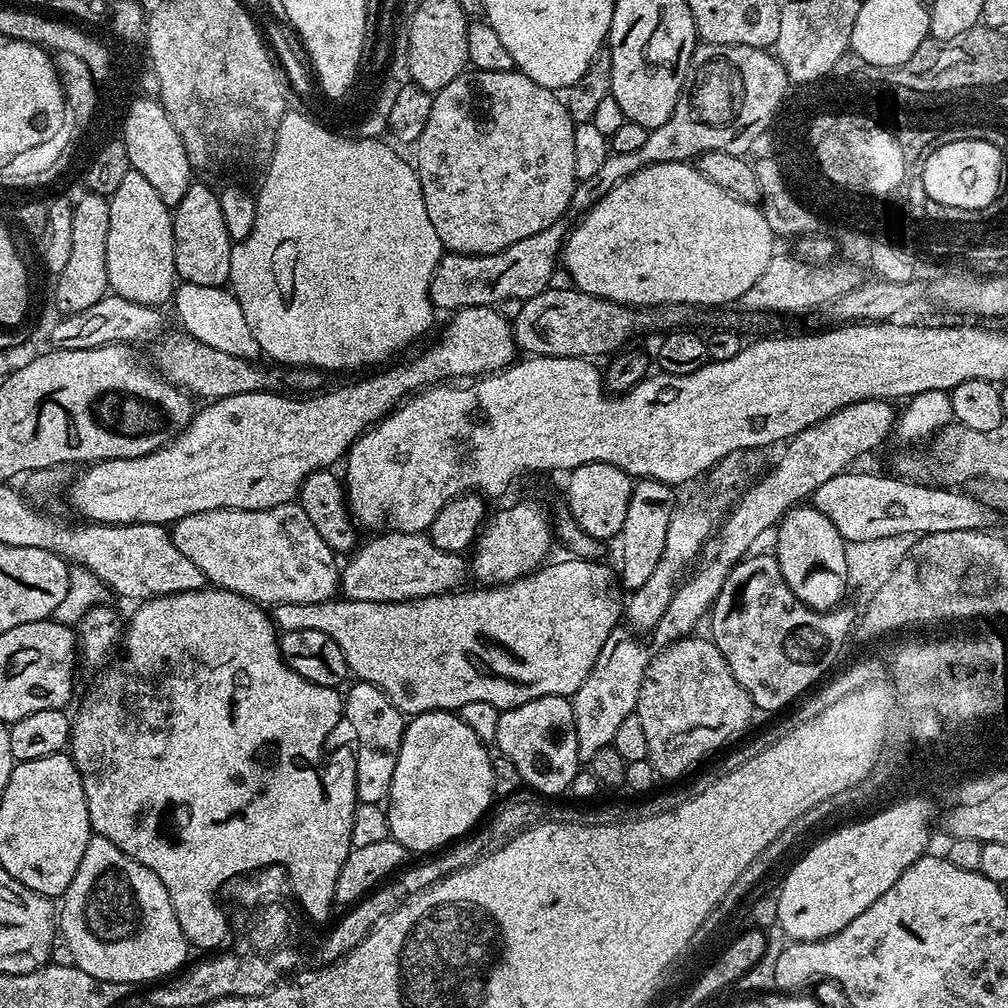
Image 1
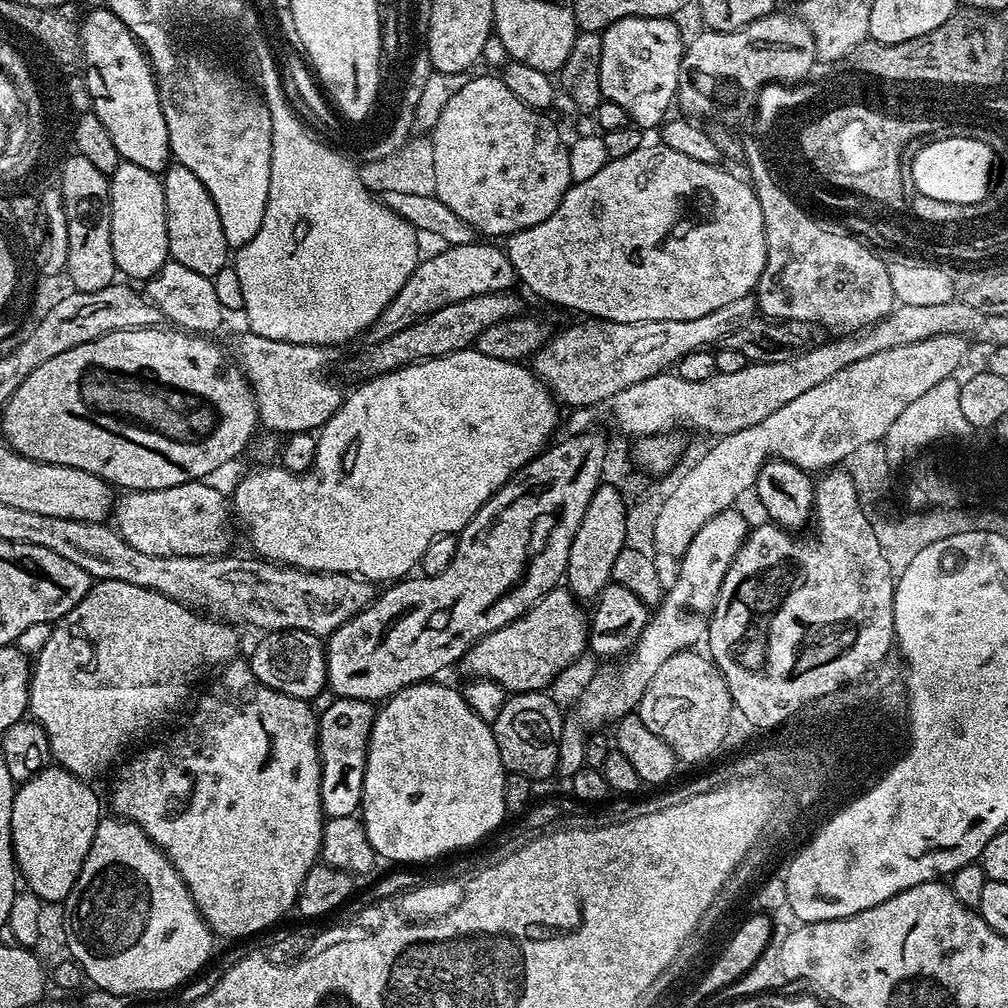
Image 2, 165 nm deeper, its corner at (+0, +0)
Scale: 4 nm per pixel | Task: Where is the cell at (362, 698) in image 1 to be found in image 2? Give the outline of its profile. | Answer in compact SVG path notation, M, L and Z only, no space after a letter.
M336 698L331 702L333 704L325 712L319 713L316 729L316 744L320 748L320 801L325 817L342 818L357 815L364 793L368 739L374 708L366 700Z

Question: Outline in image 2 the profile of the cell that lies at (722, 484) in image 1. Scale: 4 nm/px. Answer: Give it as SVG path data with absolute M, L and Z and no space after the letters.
M938 336L894 349L882 350L881 353L863 358L862 361L854 362L844 370L839 370L821 385L814 386L813 389L794 398L792 402L787 402L756 425L746 426L736 433L721 435L715 441L717 444L680 481L677 479L673 483L670 498L663 503L658 522L655 523L656 556L660 558L665 556L672 562L679 561L680 557L686 554L690 542L694 542L694 534L698 534L698 530L702 530L702 526L706 526L706 522L710 522L714 514L722 514L722 510L733 507L737 503L736 499L747 488L749 491L755 485L758 474L767 460L773 458L785 460L803 468L809 474L820 474L825 470L843 465L847 456L857 450L858 446L875 440L883 441L887 430L906 406L910 406L932 386L937 386L938 382L942 382L956 372L954 370L963 362L964 351L968 347L970 347L969 341L961 336Z

